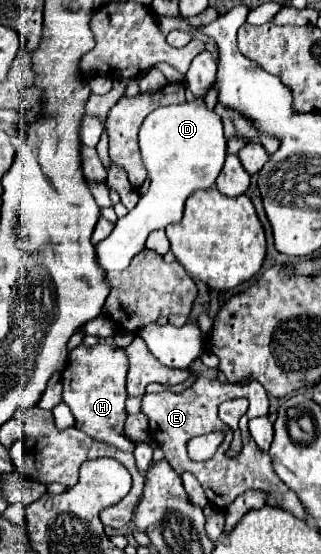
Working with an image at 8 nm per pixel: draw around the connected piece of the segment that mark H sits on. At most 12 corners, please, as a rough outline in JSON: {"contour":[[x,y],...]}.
{"contour":[[81,344],[61,372],[79,430],[123,452],[127,354]]}

